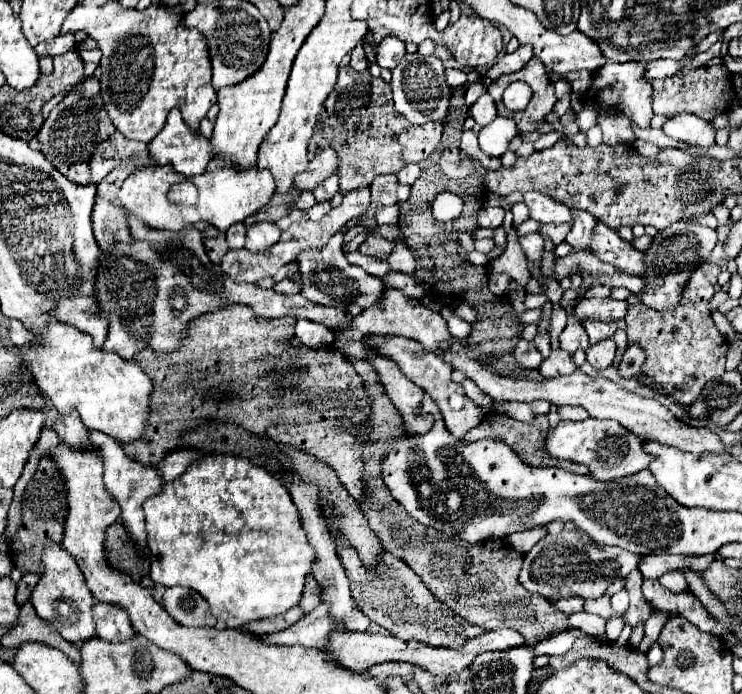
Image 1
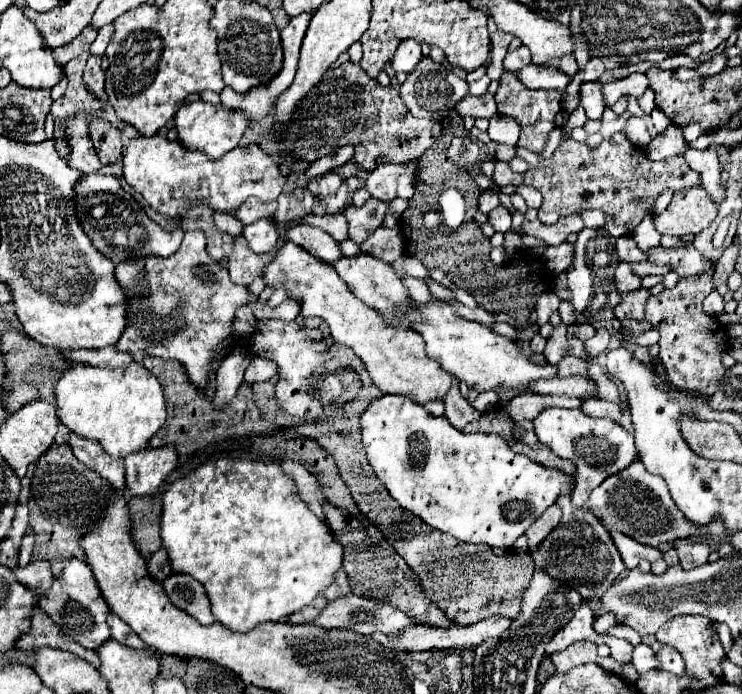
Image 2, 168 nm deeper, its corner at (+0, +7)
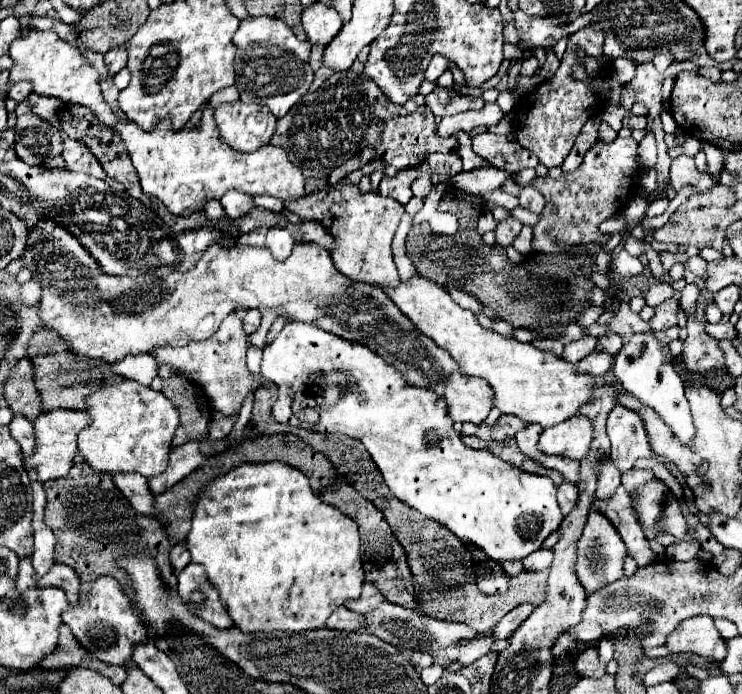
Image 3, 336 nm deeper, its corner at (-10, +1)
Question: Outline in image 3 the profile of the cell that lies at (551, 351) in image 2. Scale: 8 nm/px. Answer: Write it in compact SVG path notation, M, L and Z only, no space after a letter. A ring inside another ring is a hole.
M592 351L590 355L586 355L584 359L580 359L576 363L576 371L580 373L588 373L588 375L604 375L612 365L612 357L610 355L602 355L598 351Z

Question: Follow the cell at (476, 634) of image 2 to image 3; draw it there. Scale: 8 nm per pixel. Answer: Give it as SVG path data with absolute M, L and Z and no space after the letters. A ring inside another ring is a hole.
M518 605L516 609L512 609L494 629L492 629L492 639L494 641L500 641L500 639L508 639L510 637L510 633L514 631L514 629L518 629L520 627L520 623L530 615L534 611L534 607L532 605Z

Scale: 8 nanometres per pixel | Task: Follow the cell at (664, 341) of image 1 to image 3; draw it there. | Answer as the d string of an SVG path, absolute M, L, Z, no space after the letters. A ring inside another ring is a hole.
M704 289L696 301L694 313L688 315L686 329L688 337L684 341L682 363L690 373L710 373L714 369L726 369L726 357L714 337L706 333L706 317L704 309L712 303L714 297L708 289Z

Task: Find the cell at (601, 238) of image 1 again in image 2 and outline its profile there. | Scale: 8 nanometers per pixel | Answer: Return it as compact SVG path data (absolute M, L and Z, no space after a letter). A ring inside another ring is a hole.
M656 247L646 253L652 263L670 263L680 277L698 277L714 267L714 261L690 247Z

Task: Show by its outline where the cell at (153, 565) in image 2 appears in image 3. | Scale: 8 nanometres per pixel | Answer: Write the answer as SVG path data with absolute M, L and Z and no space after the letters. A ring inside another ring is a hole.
M180 543L180 545L174 545L170 549L170 563L172 567L176 569L176 573L180 573L188 563L190 563L190 553L186 551L186 545Z

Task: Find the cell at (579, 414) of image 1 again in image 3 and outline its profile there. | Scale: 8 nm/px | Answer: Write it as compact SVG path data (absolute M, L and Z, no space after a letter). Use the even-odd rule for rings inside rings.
M620 405L614 407L608 413L606 433L612 441L610 457L614 459L620 471L628 471L634 467L636 459L652 455L644 423L636 411L630 411Z

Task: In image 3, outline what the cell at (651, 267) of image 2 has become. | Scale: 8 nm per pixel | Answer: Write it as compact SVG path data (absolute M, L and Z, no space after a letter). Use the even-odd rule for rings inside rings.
M690 257L686 261L686 269L696 273L698 277L706 277L706 261L702 257Z

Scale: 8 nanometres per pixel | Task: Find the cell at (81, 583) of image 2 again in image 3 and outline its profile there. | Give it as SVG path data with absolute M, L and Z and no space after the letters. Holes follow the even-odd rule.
M98 577L92 581L86 601L68 605L62 611L62 621L72 629L82 647L86 647L96 659L110 665L126 665L132 655L132 645L148 639L142 619L136 615L118 581L112 577Z

